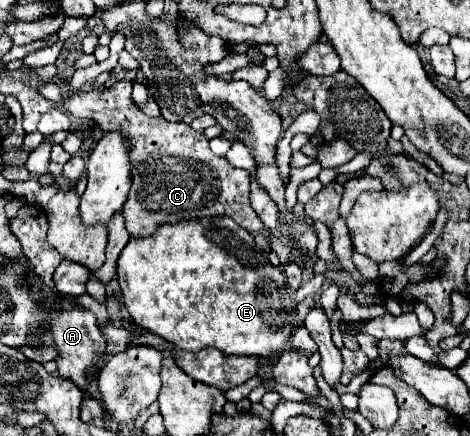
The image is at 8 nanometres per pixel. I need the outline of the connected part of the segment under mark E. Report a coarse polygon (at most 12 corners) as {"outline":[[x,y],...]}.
{"outline":[[232,218],[118,258],[124,308],[176,348],[270,358],[296,290]]}

